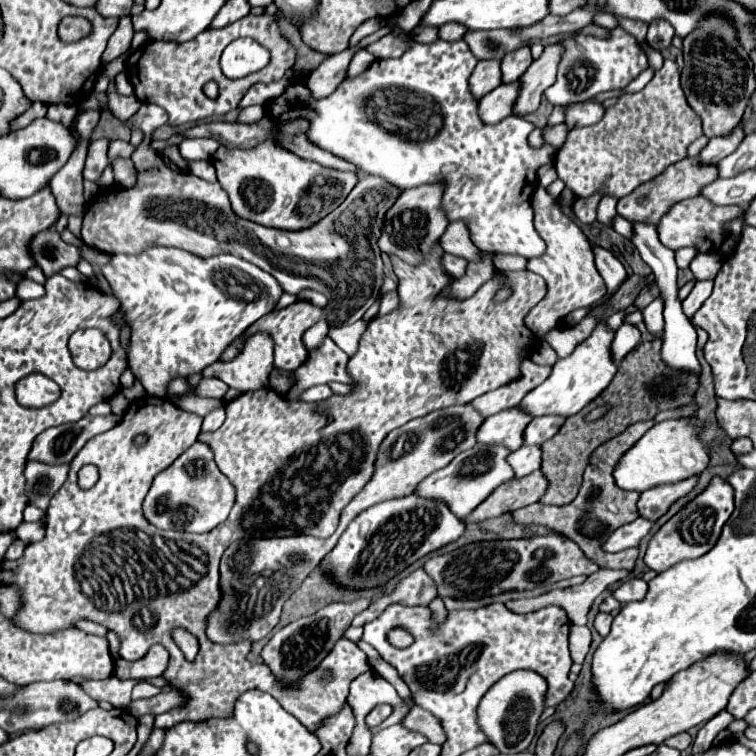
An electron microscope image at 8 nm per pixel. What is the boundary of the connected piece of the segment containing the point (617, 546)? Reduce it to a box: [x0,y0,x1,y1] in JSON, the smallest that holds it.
[602,518,652,552]

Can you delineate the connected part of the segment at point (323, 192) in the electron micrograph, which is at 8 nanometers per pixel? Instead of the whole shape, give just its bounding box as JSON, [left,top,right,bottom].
[212,118,356,230]

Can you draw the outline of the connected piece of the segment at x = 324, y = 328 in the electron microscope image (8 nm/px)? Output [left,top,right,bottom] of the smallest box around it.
[302,318,328,354]

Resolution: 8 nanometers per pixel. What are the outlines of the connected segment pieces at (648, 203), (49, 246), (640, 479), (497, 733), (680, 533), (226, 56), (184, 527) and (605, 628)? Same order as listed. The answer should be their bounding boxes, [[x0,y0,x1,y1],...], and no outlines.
[[616,158,718,224],[30,228,80,276],[614,420,708,492],[476,670,548,754],[644,476,734,572],[220,38,268,78],[142,442,234,534],[594,614,612,636]]

